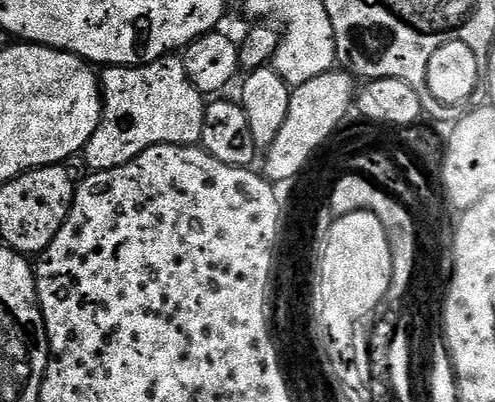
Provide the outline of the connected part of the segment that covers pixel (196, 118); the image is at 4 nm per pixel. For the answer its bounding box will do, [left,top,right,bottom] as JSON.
[83,55,207,173]

